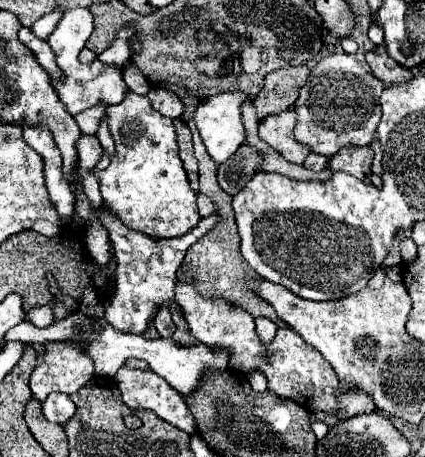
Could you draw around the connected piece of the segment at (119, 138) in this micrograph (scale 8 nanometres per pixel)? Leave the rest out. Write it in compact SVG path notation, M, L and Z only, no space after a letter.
M128 92L118 106L108 106L106 116L116 154L106 170L90 170L90 174L100 180L104 208L118 216L128 228L154 240L182 236L192 230L200 222L200 216L196 194L178 158L172 120L156 112L146 96L134 92Z

